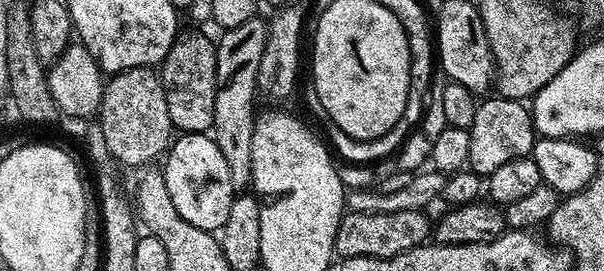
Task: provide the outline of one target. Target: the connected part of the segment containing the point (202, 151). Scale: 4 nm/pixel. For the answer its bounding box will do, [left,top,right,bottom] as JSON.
[164,134,235,232]

